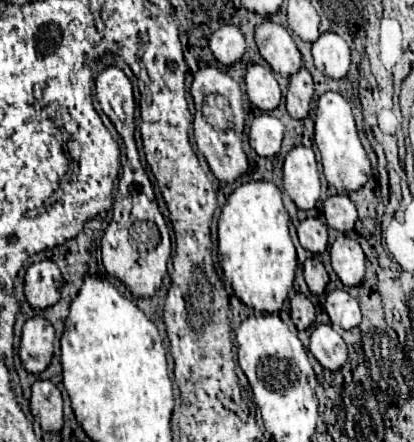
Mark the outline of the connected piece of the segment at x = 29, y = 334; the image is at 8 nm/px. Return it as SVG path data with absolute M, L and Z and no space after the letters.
M33 316L25 322L19 344L19 356L27 372L39 374L49 366L53 358L53 340L55 330L43 316Z

